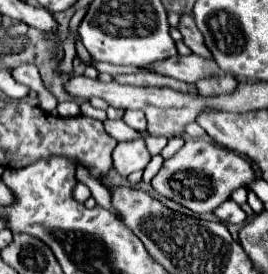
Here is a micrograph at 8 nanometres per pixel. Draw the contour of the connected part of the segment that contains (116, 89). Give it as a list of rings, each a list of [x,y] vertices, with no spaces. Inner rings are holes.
[[[84,75],[80,77],[72,77],[64,89],[74,95],[78,101],[86,101],[90,97],[102,97],[106,99],[112,107],[120,107],[120,109],[140,109],[146,119],[148,119],[148,131],[150,135],[162,135],[162,137],[174,137],[180,135],[184,131],[184,127],[188,123],[192,123],[204,109],[206,109],[206,101],[204,97],[196,97],[196,95],[188,95],[170,87],[136,87],[136,85],[120,85],[120,83],[102,83],[96,79],[88,79]]]

